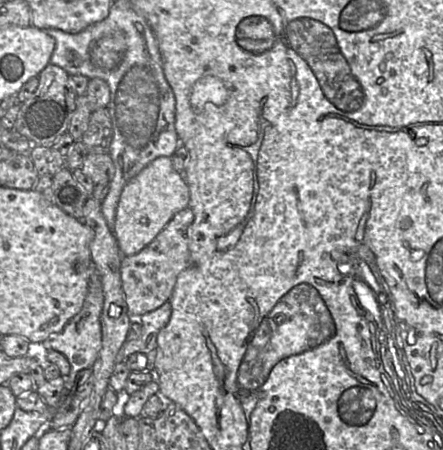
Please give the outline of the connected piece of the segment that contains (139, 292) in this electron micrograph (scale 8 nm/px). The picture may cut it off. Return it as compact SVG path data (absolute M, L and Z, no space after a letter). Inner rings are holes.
M190 207L181 210L141 251L123 256L120 276L130 316L142 316L169 301L178 275L190 265L188 229L193 220L194 214Z

